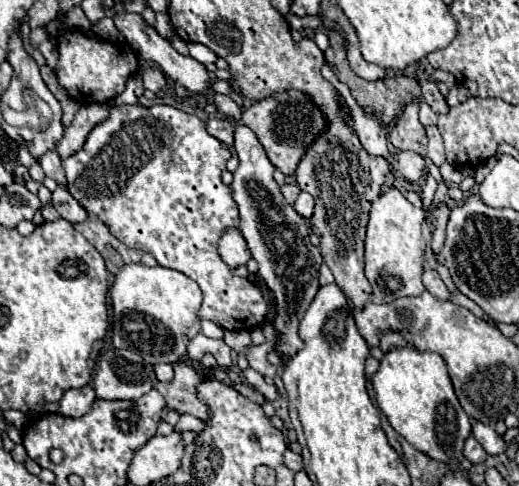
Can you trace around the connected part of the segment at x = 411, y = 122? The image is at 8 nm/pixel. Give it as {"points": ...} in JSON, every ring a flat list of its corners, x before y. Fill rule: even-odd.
{"points":[[410,103,404,113,398,117,396,125,390,129,390,141,396,149,410,149,422,157,426,157,426,133,422,123,418,121,418,103]]}

